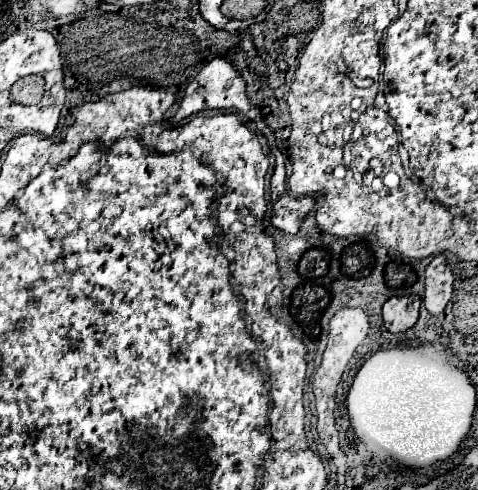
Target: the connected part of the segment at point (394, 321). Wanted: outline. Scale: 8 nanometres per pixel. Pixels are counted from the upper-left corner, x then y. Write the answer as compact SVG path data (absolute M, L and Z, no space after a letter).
M416 294L410 296L392 296L384 308L384 326L388 332L404 332L418 322L422 298Z

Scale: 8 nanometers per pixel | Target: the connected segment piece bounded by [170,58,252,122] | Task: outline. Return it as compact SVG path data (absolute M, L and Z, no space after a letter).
M214 58L200 70L200 74L194 78L194 82L188 84L186 94L180 102L180 108L170 122L180 122L192 114L206 112L206 110L220 110L220 108L228 108L228 110L236 110L236 112L244 114L250 110L250 107L252 108L252 105L246 96L246 82L240 76L238 68L234 68L234 64L226 58Z

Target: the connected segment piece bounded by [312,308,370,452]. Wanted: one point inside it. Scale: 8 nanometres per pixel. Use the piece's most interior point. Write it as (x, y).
(348, 328)

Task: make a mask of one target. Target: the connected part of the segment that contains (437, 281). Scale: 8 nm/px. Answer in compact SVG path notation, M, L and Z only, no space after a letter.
M436 256L426 268L424 306L430 314L442 314L454 292L454 274L446 264L446 256Z

